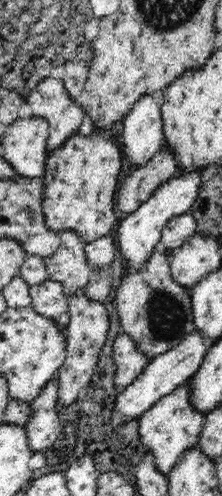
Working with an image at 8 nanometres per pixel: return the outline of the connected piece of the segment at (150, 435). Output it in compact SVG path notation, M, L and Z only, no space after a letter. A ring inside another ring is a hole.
M182 384L172 393L156 401L148 411L139 417L139 441L146 446L147 451L153 457L155 469L159 473L168 475L180 461L182 455L197 445L204 423L205 415L198 414L190 406L189 385Z

